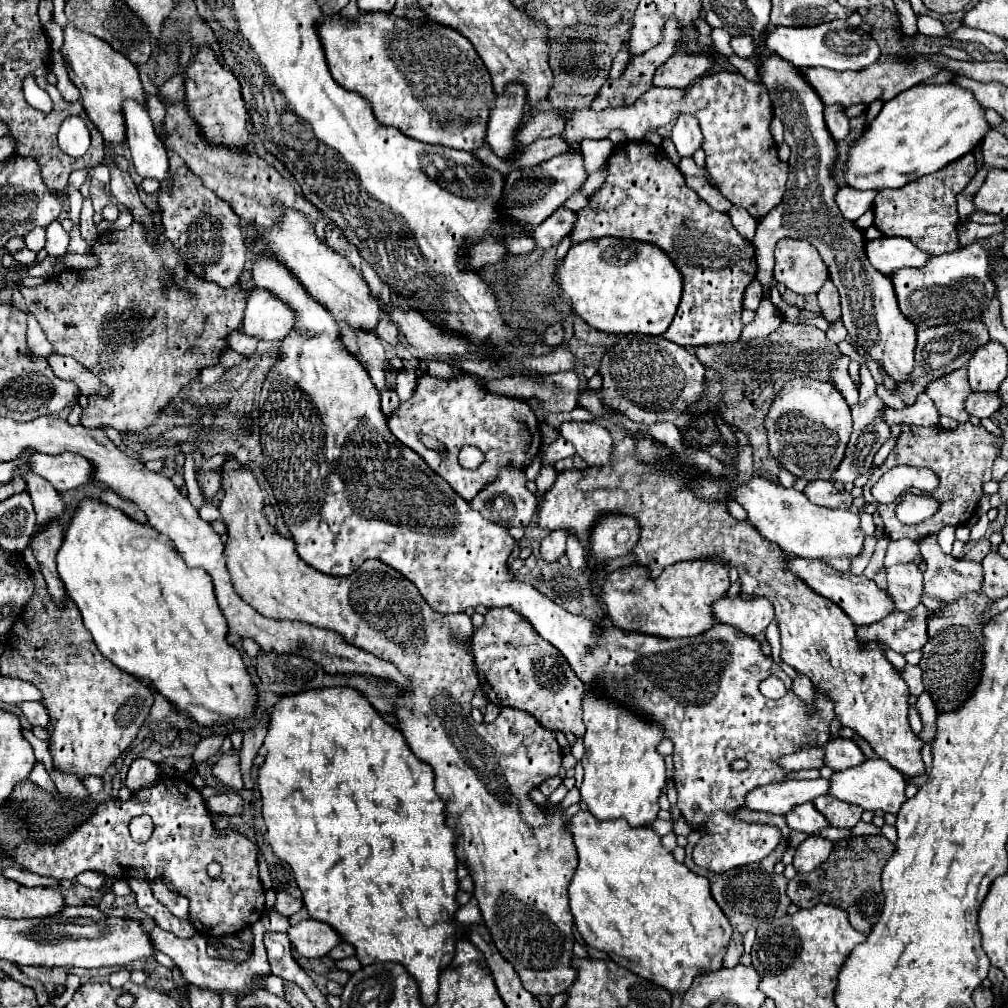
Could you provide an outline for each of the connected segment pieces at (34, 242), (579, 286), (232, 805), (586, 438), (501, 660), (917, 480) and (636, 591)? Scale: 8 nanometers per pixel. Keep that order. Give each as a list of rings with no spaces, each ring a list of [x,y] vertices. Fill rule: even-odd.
[[[35,227],[33,231],[29,231],[25,237],[23,237],[23,241],[25,241],[25,247],[27,249],[31,249],[31,251],[39,251],[39,249],[43,249],[45,247],[45,229],[43,227]]]
[[[615,237],[573,245],[555,269],[555,283],[587,325],[613,335],[663,335],[681,301],[681,275],[661,249]]]
[[[221,793],[221,795],[215,795],[207,801],[209,805],[209,811],[211,813],[221,813],[221,815],[239,815],[241,809],[243,809],[243,799],[239,793]]]
[[[569,421],[559,425],[559,435],[573,443],[577,449],[577,455],[587,463],[587,465],[599,465],[609,461],[609,453],[613,449],[611,435],[605,427],[593,423],[593,421]]]
[[[511,607],[489,609],[485,623],[473,629],[471,655],[477,667],[479,683],[491,703],[497,707],[515,707],[531,713],[539,725],[551,731],[573,733],[581,737],[585,725],[581,719],[583,685],[571,673],[565,657],[549,641],[545,641],[525,617]]]
[[[899,465],[893,471],[887,471],[875,485],[873,497],[877,503],[895,503],[901,495],[909,491],[933,493],[939,485],[939,477],[930,469]]]
[[[687,561],[665,567],[657,579],[649,579],[641,565],[627,565],[603,579],[601,601],[607,607],[611,623],[625,631],[649,633],[667,639],[695,637],[713,627],[709,605],[723,597],[729,589],[729,567],[719,561]]]

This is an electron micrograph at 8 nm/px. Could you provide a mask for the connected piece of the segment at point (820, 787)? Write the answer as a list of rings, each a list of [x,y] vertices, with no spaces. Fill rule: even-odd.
[[[819,777],[813,781],[785,781],[769,783],[747,793],[743,807],[751,811],[765,811],[773,815],[787,815],[793,807],[827,795],[829,781]]]

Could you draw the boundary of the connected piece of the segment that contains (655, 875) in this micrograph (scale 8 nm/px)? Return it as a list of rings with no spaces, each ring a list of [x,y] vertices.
[[[579,811],[571,817],[569,829],[579,853],[579,867],[569,887],[571,913],[589,947],[605,951],[617,965],[653,981],[671,995],[685,993],[701,973],[723,967],[723,957],[733,935],[729,919],[715,905],[709,881],[691,873],[683,863],[677,863],[675,857],[661,847],[661,839],[651,827],[629,829],[621,819],[599,821],[587,811]]]

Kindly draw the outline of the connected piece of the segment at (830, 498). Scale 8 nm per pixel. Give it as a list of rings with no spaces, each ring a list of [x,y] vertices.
[[[809,481],[807,487],[803,489],[805,497],[821,507],[831,507],[831,509],[849,509],[853,505],[853,497],[847,491],[837,491],[831,481]]]

